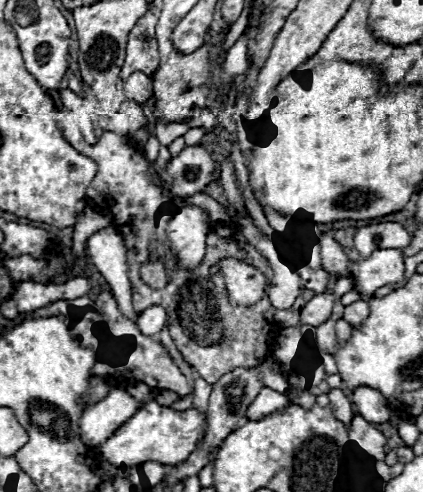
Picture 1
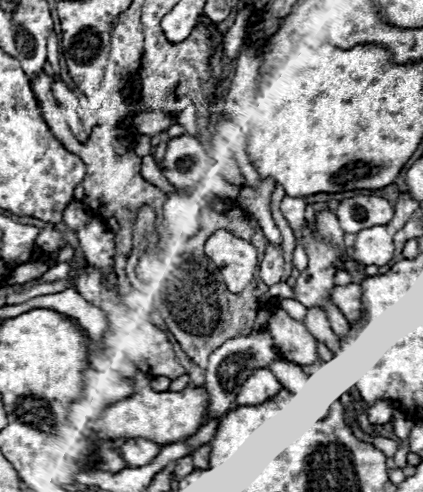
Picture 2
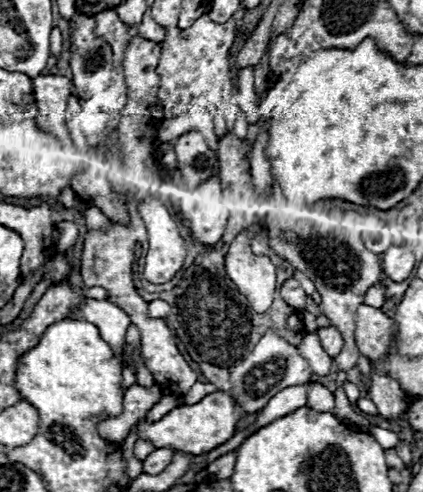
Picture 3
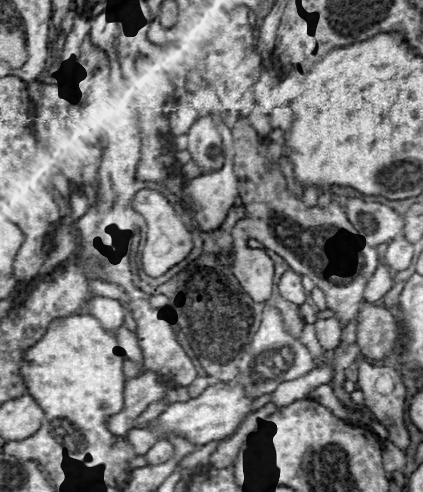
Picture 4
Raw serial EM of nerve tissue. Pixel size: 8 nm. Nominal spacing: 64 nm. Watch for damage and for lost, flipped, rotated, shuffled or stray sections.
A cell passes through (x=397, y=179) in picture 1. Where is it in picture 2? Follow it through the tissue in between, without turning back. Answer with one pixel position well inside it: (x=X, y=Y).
(x=337, y=120)

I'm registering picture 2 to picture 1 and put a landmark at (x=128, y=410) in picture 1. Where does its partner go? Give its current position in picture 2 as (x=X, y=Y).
(x=117, y=391)

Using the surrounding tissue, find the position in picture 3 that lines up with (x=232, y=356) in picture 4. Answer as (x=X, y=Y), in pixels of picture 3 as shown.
(x=233, y=362)

